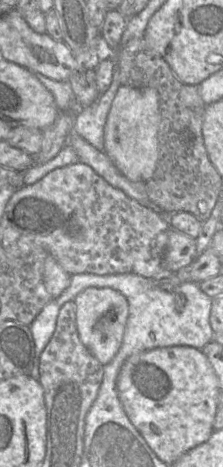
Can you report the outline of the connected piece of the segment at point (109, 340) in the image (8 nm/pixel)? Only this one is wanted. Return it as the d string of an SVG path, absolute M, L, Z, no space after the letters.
M87 288L74 299L76 325L81 342L105 366L119 351L129 314L129 304L124 295L111 288Z

